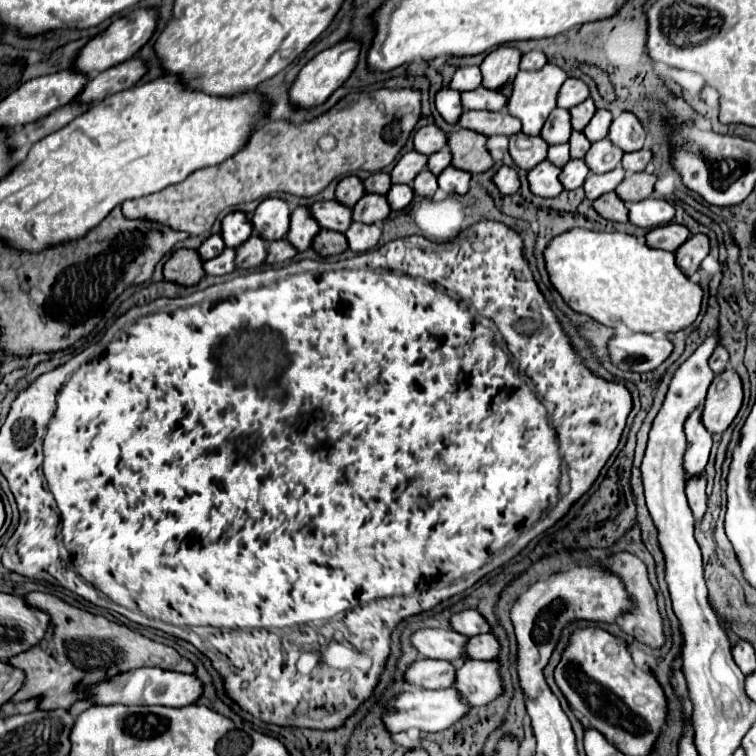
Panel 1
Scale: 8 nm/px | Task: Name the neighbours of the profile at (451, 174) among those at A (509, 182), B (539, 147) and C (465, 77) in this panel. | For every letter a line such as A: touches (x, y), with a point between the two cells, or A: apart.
A: apart
B: apart
C: apart

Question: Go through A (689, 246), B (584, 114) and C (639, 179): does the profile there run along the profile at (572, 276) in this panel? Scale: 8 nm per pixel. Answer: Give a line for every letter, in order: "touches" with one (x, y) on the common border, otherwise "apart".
A: touches (679, 267)
B: apart
C: apart

